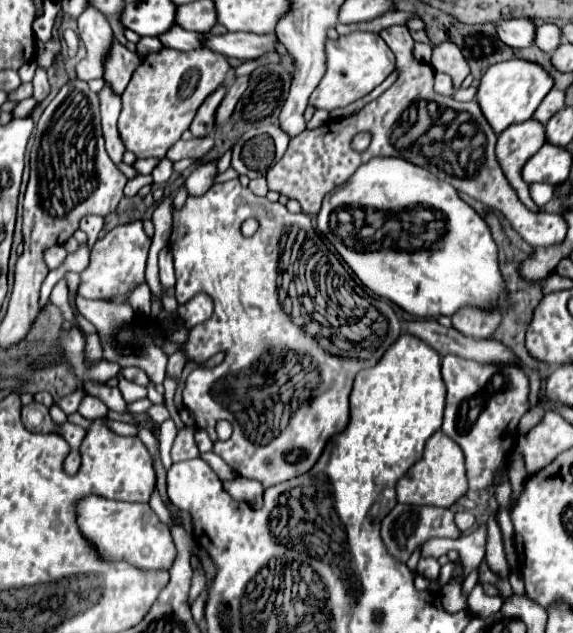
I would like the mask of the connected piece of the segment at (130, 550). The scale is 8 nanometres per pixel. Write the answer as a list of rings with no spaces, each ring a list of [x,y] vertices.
[[[88,495],[79,503],[77,523],[97,553],[109,561],[125,559],[140,569],[171,569],[175,561],[177,551],[171,533],[159,521],[149,503],[109,501],[97,495]]]

